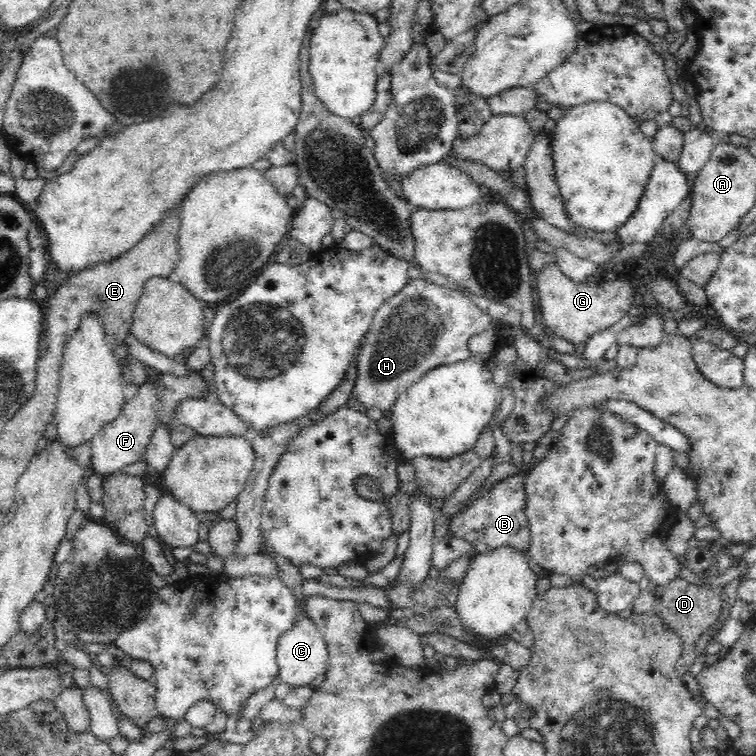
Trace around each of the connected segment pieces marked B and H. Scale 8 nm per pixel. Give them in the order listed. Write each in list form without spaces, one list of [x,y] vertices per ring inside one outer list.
[[[512,476],[506,482],[498,481],[492,490],[486,492],[482,497],[478,497],[474,504],[470,504],[466,510],[456,513],[443,532],[450,532],[450,536],[464,538],[473,544],[474,553],[485,553],[494,551],[498,547],[512,547],[513,550],[528,552],[531,546],[532,536],[530,535],[530,523],[527,519],[527,490],[524,486],[524,476]]]
[[[411,279],[400,292],[381,304],[375,312],[369,331],[357,348],[358,378],[352,398],[362,403],[366,409],[378,408],[383,412],[391,410],[401,394],[429,371],[474,358],[468,347],[470,338],[484,330],[498,331],[494,326],[495,321],[460,288],[438,285],[428,279]]]

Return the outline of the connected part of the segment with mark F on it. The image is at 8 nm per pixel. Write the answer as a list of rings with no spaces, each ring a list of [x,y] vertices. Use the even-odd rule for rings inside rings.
[[[193,372],[190,376],[176,376],[158,374],[154,382],[140,386],[137,396],[126,400],[121,410],[121,416],[106,424],[99,435],[92,438],[91,463],[89,473],[110,475],[122,472],[125,466],[138,463],[151,444],[152,436],[160,427],[170,427],[177,419],[177,409],[188,399],[210,400],[216,396],[216,385],[209,384],[202,378],[200,372]]]

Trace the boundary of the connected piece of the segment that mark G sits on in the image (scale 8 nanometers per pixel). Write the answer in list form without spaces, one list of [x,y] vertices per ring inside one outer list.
[[[554,262],[544,265],[543,269],[534,275],[534,290],[536,293],[536,307],[541,315],[543,327],[550,333],[555,333],[560,338],[565,338],[574,345],[585,343],[597,332],[602,332],[610,328],[614,322],[626,316],[634,302],[634,288],[628,280],[614,280],[614,282],[604,282],[600,284],[598,279],[589,281],[574,281]]]

